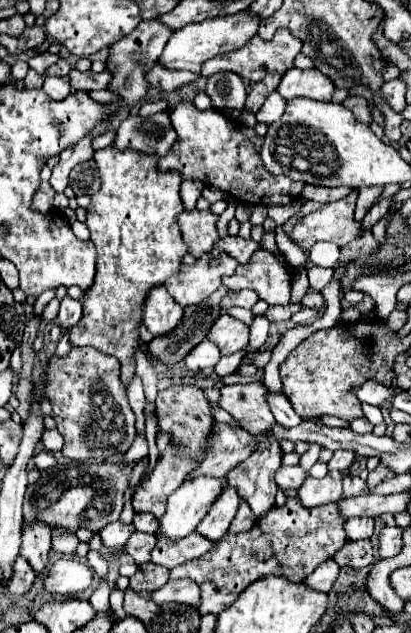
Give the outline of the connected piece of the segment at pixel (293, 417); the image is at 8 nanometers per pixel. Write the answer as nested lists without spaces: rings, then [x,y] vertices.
[[[268,391],[268,403],[270,403],[270,411],[274,415],[274,419],[284,427],[284,429],[290,429],[290,427],[296,427],[298,423],[302,423],[300,415],[292,409],[290,401],[284,397],[284,395],[274,395]]]

